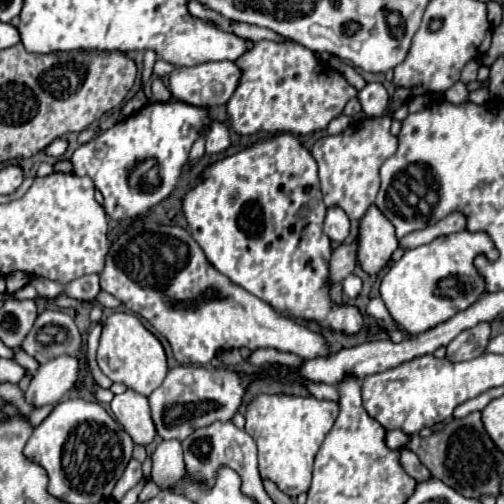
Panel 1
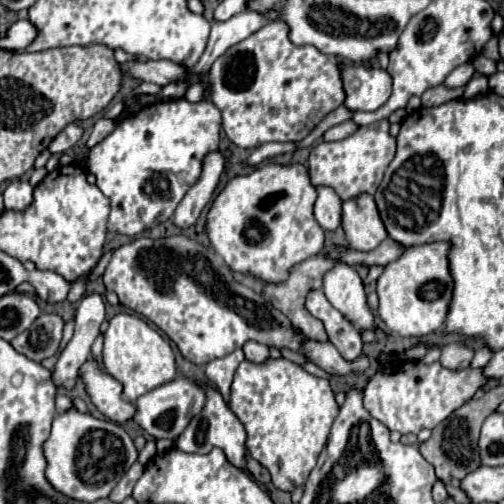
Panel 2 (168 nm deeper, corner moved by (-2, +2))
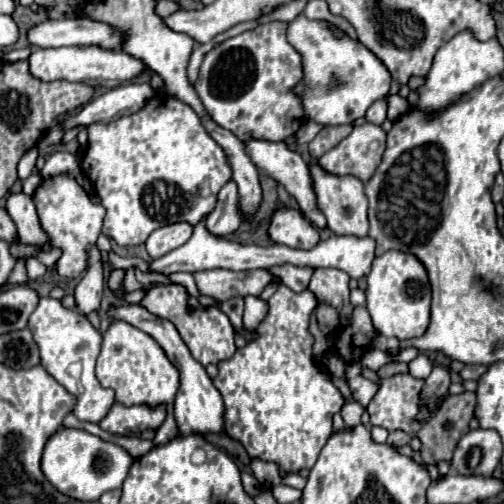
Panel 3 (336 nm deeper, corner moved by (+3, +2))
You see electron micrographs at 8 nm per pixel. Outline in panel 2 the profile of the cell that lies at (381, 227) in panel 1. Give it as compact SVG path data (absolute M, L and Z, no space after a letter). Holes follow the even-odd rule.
M361 195L343 203L341 227L345 229L349 245L357 251L375 249L389 237L385 233L385 225L381 225L381 217L371 195Z

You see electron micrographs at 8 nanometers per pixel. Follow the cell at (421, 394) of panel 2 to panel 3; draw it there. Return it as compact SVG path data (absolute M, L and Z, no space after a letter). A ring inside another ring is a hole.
M364 369L362 373L380 385L376 397L366 407L370 413L370 423L388 431L402 429L414 435L422 427L422 423L416 423L414 417L420 407L420 389L424 381L414 379L410 373L394 375L388 379L378 379L370 369Z

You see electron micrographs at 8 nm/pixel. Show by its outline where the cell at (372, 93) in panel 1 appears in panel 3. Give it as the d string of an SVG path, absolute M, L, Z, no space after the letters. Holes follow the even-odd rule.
M296 15L296 19L288 23L286 37L302 57L304 77L292 91L302 99L304 117L308 121L314 121L318 125L352 123L364 117L374 101L388 95L392 85L388 67L350 35L336 37L328 21L314 23L304 15Z

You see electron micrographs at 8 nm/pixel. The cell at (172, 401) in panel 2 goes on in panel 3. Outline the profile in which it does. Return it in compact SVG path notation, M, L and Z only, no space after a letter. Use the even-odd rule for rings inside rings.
M114 403L108 415L98 423L100 429L114 433L114 435L138 435L146 429L158 429L166 419L166 409L156 407L150 409L146 405L124 407Z

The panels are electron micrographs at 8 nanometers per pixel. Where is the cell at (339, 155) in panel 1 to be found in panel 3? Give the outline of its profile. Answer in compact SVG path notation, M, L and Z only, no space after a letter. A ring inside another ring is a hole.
M364 123L340 141L334 149L326 151L318 163L334 175L354 175L364 183L372 177L382 161L386 149L386 133L382 127Z

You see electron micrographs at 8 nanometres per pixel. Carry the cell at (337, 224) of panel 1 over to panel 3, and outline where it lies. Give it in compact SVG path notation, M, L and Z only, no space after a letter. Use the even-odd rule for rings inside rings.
M250 137L248 141L244 141L244 151L246 155L252 159L252 163L268 177L272 177L276 183L284 185L286 191L298 201L300 209L304 211L304 215L320 229L326 229L326 217L320 213L318 205L316 205L316 195L314 195L314 187L312 187L312 179L310 179L310 171L308 165L304 163L304 159L292 151L284 141L264 141L264 139L254 139Z

